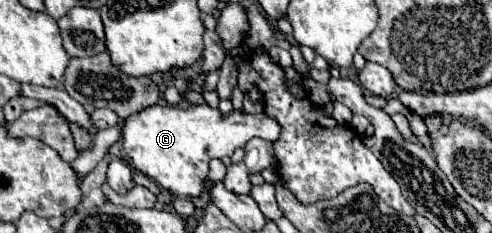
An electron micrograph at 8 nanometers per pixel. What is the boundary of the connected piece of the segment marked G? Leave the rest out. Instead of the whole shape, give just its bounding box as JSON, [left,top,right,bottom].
[108,104,278,198]

